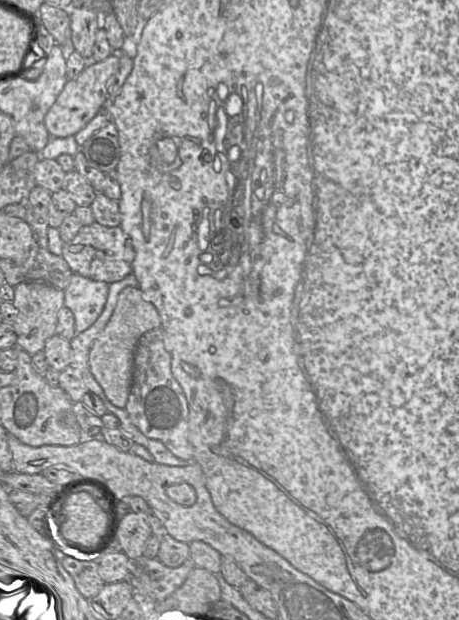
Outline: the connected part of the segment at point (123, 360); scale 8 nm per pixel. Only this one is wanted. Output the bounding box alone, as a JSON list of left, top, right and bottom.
[89,286,161,408]

